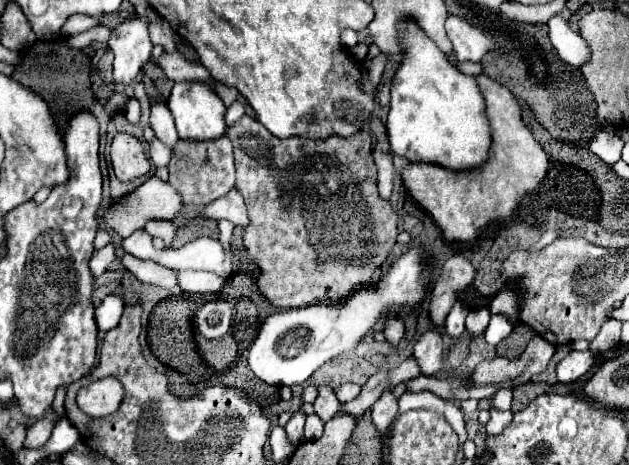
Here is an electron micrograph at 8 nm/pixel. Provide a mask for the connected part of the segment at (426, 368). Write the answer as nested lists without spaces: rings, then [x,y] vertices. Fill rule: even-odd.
[[[428,328],[420,336],[420,342],[416,342],[414,358],[418,360],[418,366],[424,376],[436,374],[444,368],[444,342],[442,342],[442,328]]]

